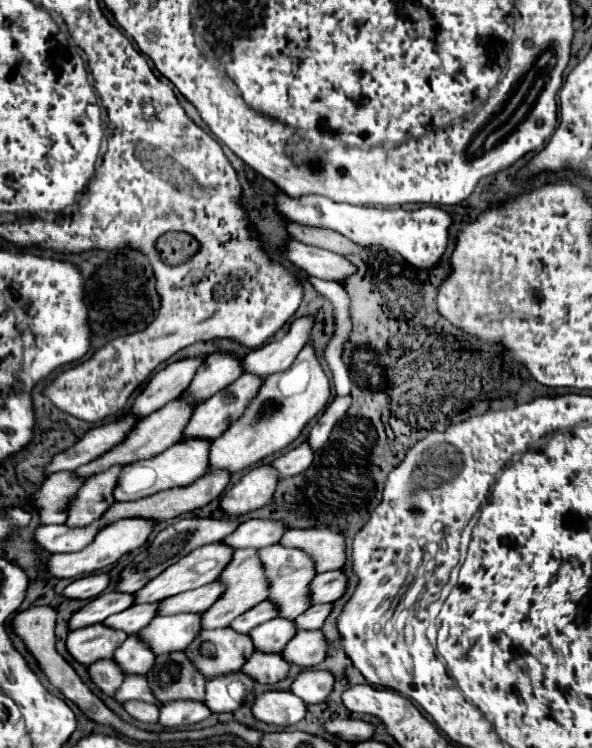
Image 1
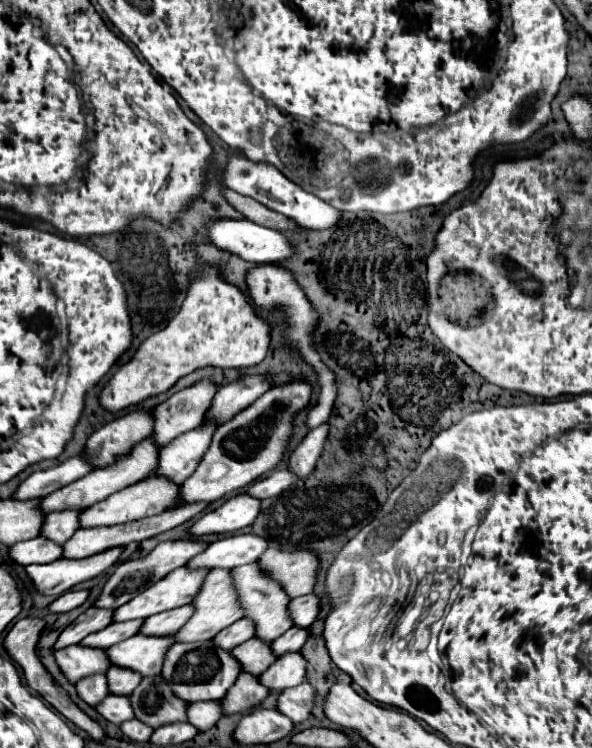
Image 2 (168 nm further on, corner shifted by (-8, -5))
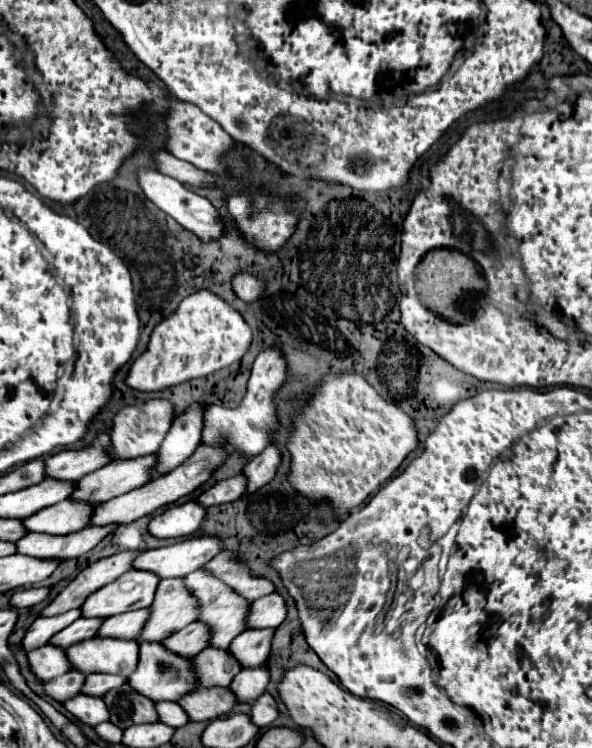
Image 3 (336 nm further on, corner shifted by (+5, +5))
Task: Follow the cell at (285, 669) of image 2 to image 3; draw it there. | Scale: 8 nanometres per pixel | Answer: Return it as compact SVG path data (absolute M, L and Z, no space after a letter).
M263 664L257 668L243 668L229 686L237 690L239 702L255 702L259 694L265 692L269 680L271 680L269 666Z

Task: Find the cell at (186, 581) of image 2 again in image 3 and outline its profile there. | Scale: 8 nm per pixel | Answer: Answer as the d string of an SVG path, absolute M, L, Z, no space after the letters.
M131 570L129 574L123 574L123 578L111 582L111 586L103 586L103 590L91 594L81 612L87 618L109 618L127 610L147 608L155 600L157 584L157 574L147 570Z

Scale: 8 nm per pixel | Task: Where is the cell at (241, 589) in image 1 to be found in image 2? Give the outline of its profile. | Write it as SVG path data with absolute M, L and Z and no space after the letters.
M210 570L208 576L204 578L204 584L200 586L200 592L192 600L192 606L194 606L194 614L192 614L192 618L188 618L184 628L180 628L180 632L174 634L176 642L204 642L204 640L210 640L220 630L224 630L226 626L230 626L232 622L236 622L244 616L244 610L240 608L238 596L232 588L230 570Z

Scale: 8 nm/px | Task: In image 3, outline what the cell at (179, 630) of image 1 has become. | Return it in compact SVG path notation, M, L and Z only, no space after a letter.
M89 638L89 640L77 642L75 646L69 646L67 656L73 668L83 670L85 674L109 670L105 674L121 674L129 678L135 672L137 662L139 662L139 644L135 640L119 640L119 638Z

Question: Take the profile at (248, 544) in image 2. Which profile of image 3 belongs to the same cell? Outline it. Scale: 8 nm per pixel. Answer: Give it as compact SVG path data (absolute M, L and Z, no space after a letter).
M193 536L167 548L147 550L133 568L151 570L161 574L161 578L177 578L199 570L219 552L223 552L223 540L219 536Z

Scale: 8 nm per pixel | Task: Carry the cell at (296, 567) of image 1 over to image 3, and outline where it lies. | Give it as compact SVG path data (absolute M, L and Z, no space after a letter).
M195 570L195 572L187 574L185 582L187 582L187 588L199 598L199 602L203 606L203 614L199 616L199 620L209 624L211 630L213 630L211 646L229 648L231 640L237 638L241 632L245 632L249 628L247 626L247 614L249 614L251 602L247 598L239 596L231 586L227 586L225 582L221 582L215 574L211 574L207 570Z

